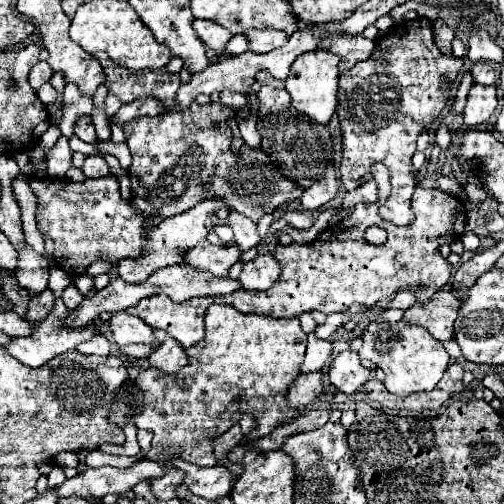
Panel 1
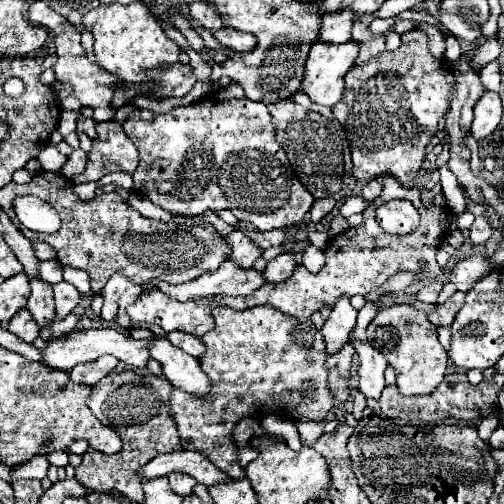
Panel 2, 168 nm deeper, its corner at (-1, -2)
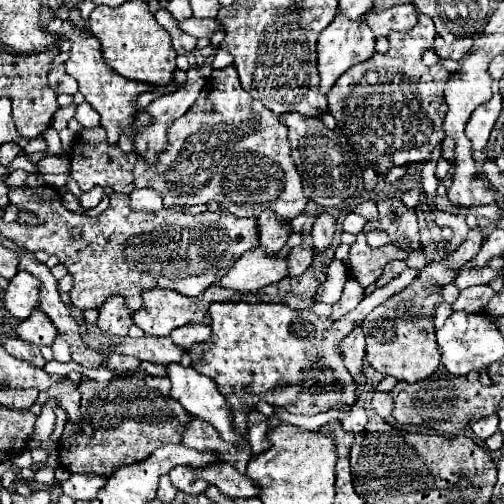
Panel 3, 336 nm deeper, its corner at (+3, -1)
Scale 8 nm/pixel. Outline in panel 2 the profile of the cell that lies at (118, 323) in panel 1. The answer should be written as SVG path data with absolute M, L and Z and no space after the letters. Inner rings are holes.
M155 337L149 347L149 355L161 363L163 375L169 379L171 385L199 397L209 393L209 377L201 371L199 361L173 347L167 337Z

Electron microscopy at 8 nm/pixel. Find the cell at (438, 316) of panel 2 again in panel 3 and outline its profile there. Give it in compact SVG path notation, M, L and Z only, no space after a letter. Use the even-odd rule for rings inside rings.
M471 286L461 290L457 302L453 304L453 310L465 310L465 312L479 312L487 306L487 302L495 296L491 286Z

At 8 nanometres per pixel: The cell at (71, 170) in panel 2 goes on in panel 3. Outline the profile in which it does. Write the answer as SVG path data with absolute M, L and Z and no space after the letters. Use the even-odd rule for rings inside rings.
M45 156L37 162L39 174L65 174L69 172L69 158L57 158L57 156Z

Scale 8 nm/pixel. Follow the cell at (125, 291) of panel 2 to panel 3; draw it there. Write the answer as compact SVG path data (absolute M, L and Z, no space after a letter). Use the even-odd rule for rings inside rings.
M119 296L109 298L109 302L105 302L103 308L99 310L97 326L105 334L127 336L131 324L133 324L133 320L131 320L131 316L129 316L129 312L125 308L125 302Z

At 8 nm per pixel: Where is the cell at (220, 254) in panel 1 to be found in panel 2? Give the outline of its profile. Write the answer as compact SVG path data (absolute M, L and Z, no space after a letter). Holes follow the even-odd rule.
M233 231L231 235L225 237L225 243L229 243L229 247L231 247L229 259L233 259L233 263L237 263L239 267L245 267L245 269L249 269L253 265L253 261L257 257L261 257L261 253L263 253L243 235L243 231Z

